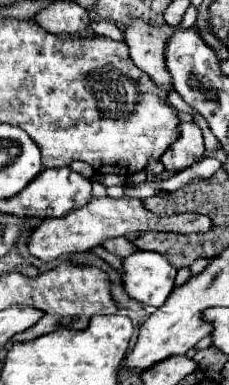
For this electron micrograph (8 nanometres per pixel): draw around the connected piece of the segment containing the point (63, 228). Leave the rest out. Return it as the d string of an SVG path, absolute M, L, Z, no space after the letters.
M92 198L84 208L78 208L62 218L46 218L30 236L30 252L40 260L54 260L58 256L86 252L96 246L102 246L110 238L138 234L138 232L208 232L212 230L212 220L204 214L172 214L172 216L156 216L148 208L142 206L138 198Z

